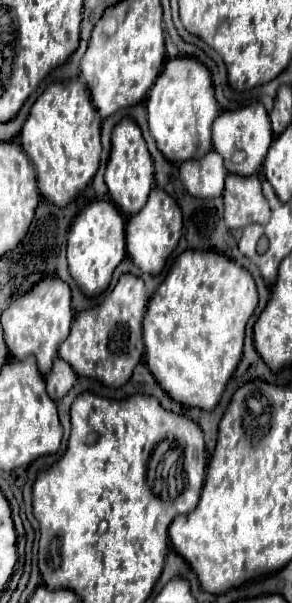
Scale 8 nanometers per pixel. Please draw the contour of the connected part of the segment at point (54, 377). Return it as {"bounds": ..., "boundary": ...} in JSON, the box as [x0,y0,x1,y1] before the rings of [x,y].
{"bounds":[46,358,76,402],"boundary":[[[56,358],[50,374],[46,376],[48,396],[50,396],[52,400],[56,400],[56,402],[62,400],[64,394],[74,386],[74,382],[76,382],[76,372],[72,370],[72,366],[70,366],[66,360]]]}

